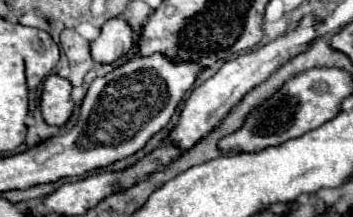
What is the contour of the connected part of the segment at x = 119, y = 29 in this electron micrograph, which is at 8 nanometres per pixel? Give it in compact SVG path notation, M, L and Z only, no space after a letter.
M114 17L102 25L98 39L90 43L90 55L94 63L114 63L122 55L126 55L134 45L132 29L122 21L122 17Z

